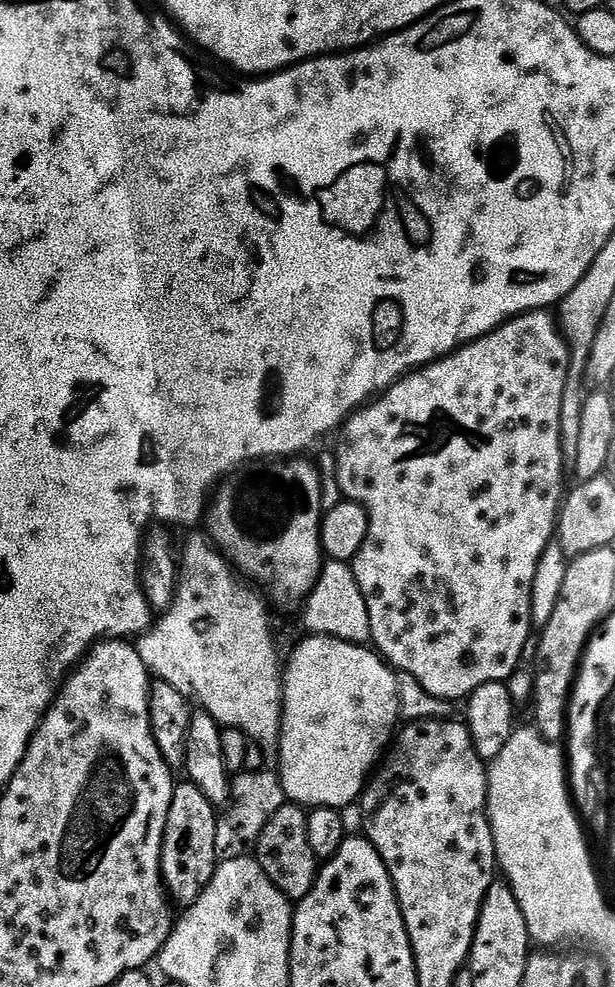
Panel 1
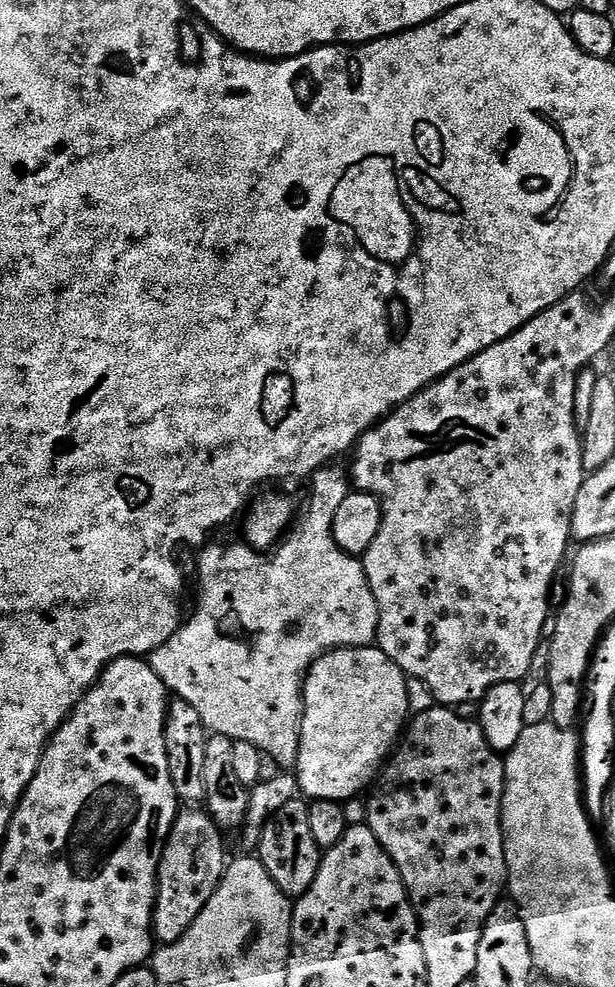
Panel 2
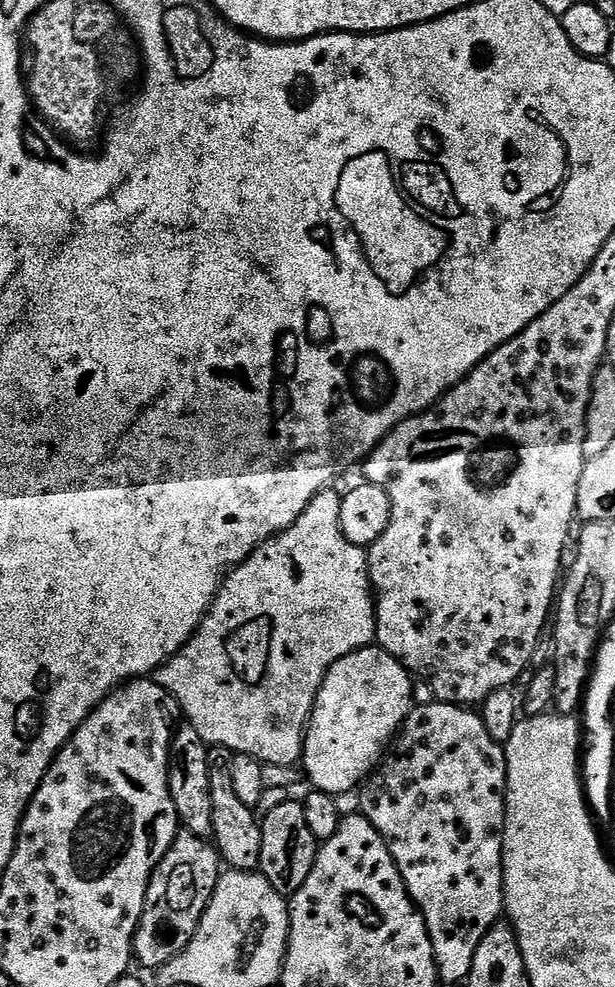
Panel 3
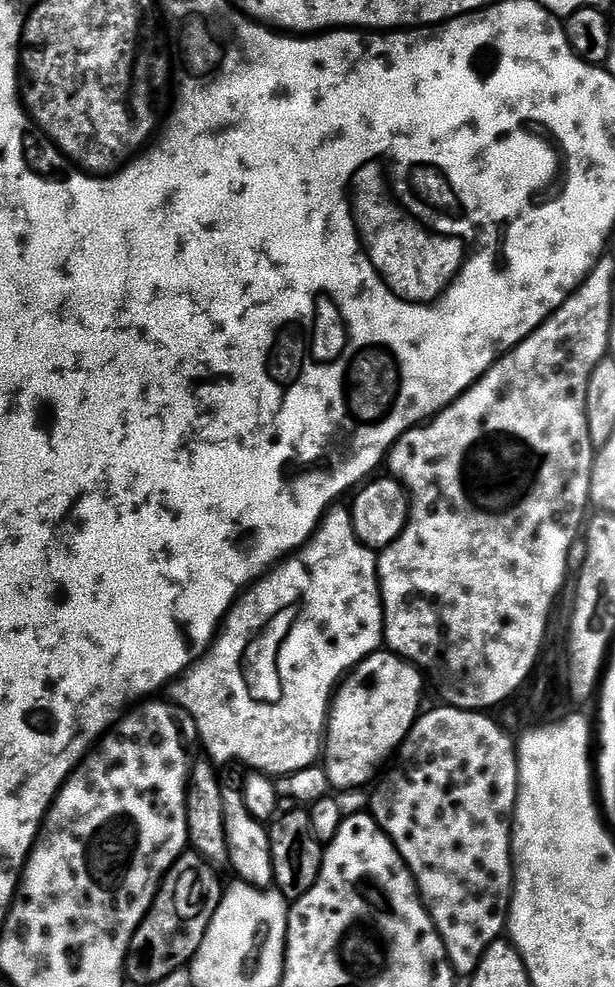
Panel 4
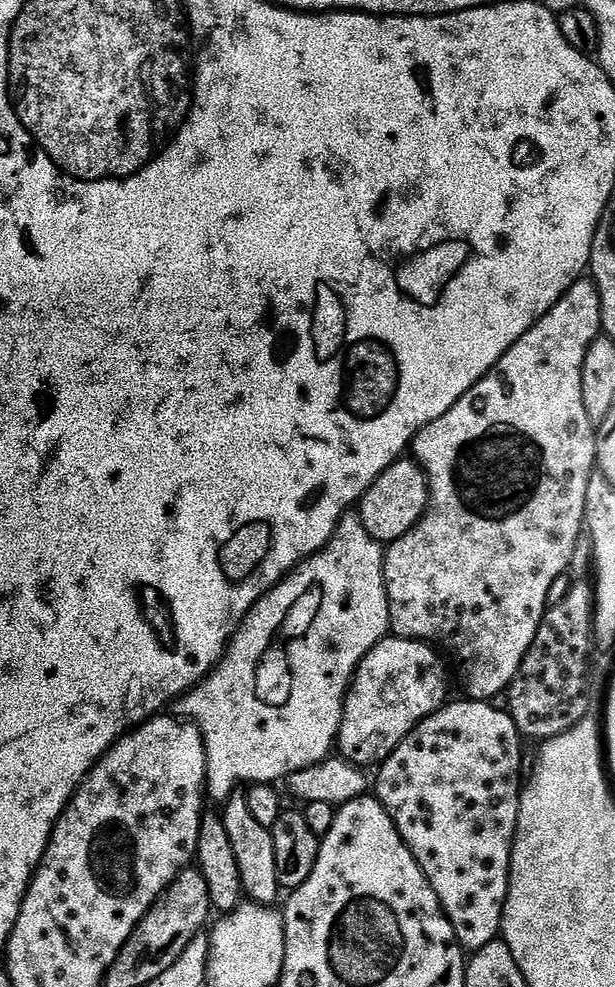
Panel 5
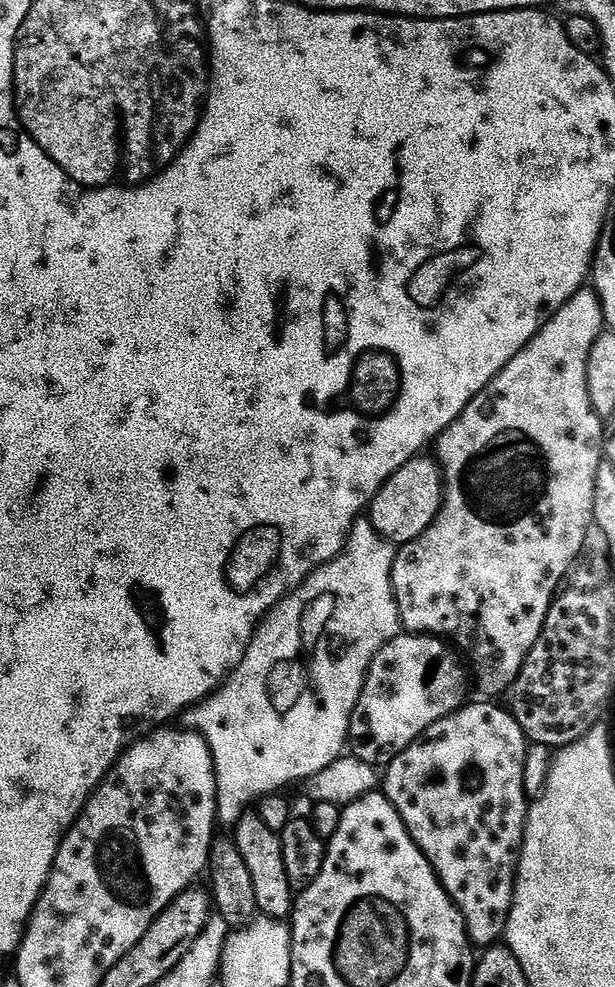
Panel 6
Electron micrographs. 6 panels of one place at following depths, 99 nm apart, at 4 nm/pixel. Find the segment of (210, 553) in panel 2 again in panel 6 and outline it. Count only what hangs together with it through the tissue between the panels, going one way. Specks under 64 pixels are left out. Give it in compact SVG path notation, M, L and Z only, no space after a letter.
M361 518L354 522L350 530L348 540L344 544L344 550L330 562L321 564L315 568L293 592L287 593L283 598L276 601L272 611L260 621L256 632L252 635L252 641L248 644L246 654L236 671L231 672L228 679L199 704L193 704L187 712L183 713L182 724L185 729L197 732L200 737L210 746L212 761L216 771L216 815L221 825L234 826L240 821L240 817L249 811L250 806L257 802L284 790L287 784L299 785L310 779L318 770L326 770L330 762L345 755L346 745L350 740L352 727L352 715L356 709L358 698L362 694L364 679L368 673L370 662L376 657L376 652L388 645L394 637L401 635L402 625L398 614L398 602L392 585L392 571L394 570L394 558L396 557L397 545L390 543L378 530L374 530L371 519Z

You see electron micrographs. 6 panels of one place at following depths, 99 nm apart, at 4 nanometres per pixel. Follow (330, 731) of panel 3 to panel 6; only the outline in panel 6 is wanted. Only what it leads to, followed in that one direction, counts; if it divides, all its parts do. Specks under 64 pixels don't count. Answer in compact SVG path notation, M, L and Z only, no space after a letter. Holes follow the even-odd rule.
M401 634L394 637L382 650L378 650L376 657L368 667L362 694L358 698L356 709L352 715L351 755L367 764L386 766L395 756L402 754L402 750L410 747L427 728L434 726L434 722L459 710L466 700L464 687L470 684L469 677L468 680L464 677L465 665L462 660L462 665L460 665L459 659L461 660L461 657L451 647L442 652L442 646L438 646L438 642L434 642L434 636L430 636L430 642L428 642L427 634L414 634L414 644L412 644L412 634ZM424 646L426 646L426 652L420 662L420 650Z

